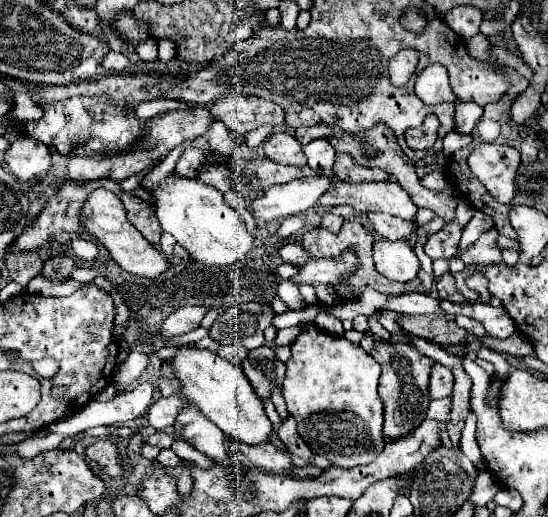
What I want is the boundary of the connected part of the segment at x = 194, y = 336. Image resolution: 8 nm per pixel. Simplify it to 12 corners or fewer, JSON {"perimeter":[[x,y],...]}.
{"perimeter":[[198,327],[186,334],[173,337],[165,347],[198,343],[208,336],[208,330]]}

